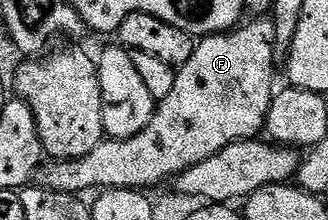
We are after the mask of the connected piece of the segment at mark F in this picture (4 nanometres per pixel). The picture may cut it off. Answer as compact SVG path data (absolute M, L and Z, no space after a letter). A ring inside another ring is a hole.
M252 17L221 35L203 36L197 42L190 61L186 61L177 70L170 97L157 102L154 117L142 133L129 139L105 138L103 143L90 149L90 153L86 153L86 157L81 159L45 162L38 172L39 186L48 191L79 196L84 193L80 191L95 192L97 189L114 187L149 189L148 187L156 187L167 179L168 182L175 180L186 169L214 157L214 153L226 149L231 143L257 138L264 131L264 122L268 119L274 94L272 70L276 66L276 34L271 18Z

